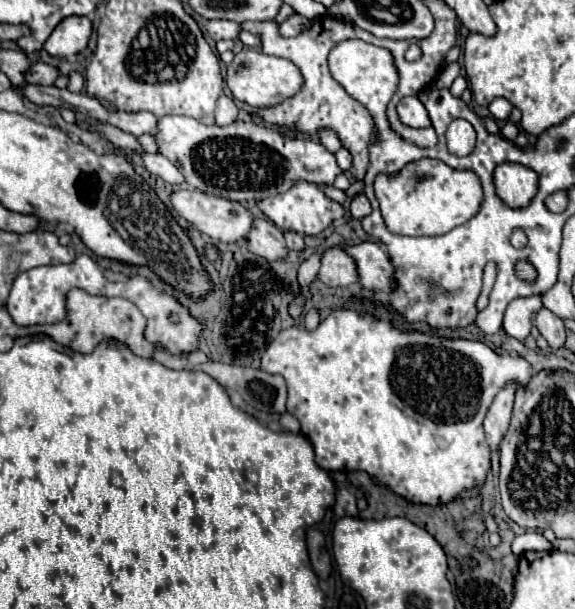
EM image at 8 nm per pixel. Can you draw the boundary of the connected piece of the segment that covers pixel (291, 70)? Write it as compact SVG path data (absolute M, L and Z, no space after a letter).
M245 48L239 54L235 54L233 62L227 66L227 86L233 92L235 100L251 108L269 108L295 96L303 88L303 76L291 60L267 56L261 50Z

